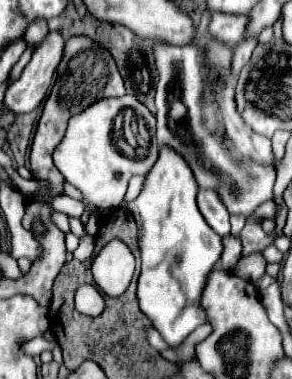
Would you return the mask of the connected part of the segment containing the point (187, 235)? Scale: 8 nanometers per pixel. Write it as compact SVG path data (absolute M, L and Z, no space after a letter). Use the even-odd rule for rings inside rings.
M161 145L159 159L147 173L141 193L129 203L129 213L139 229L143 259L137 287L139 307L171 347L177 347L193 329L205 323L205 313L197 307L197 299L201 297L205 275L219 263L223 251L221 237L209 229L197 209L197 189L185 157Z

